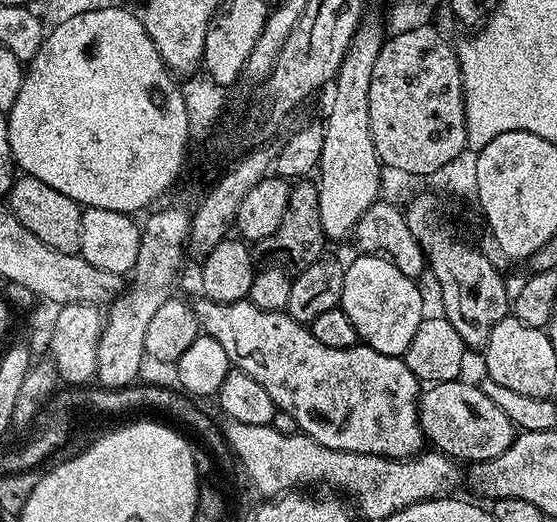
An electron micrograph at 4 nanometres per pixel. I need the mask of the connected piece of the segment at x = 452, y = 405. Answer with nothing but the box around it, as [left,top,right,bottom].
[420,379,518,462]

